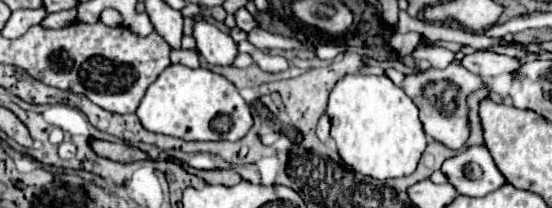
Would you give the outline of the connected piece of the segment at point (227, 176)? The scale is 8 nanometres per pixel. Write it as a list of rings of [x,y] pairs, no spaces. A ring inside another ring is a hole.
[[[218,169],[218,171],[202,171],[202,179],[210,185],[236,185],[242,177],[232,169]]]

